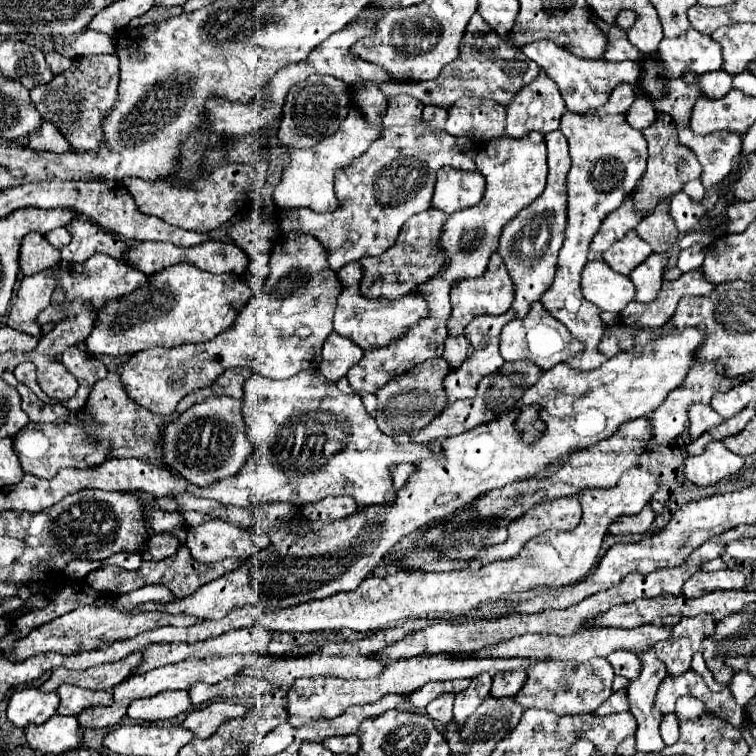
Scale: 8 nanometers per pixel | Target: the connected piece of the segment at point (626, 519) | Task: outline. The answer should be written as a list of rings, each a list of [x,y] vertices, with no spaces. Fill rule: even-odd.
[[[646,504],[638,514],[624,514],[616,518],[608,532],[610,534],[644,534],[654,522],[654,510]]]

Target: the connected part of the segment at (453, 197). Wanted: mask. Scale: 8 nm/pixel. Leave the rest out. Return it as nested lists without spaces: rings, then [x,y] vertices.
[[[440,170],[432,206],[446,214],[476,206],[484,196],[484,186],[486,182],[480,172],[462,174],[460,170]]]

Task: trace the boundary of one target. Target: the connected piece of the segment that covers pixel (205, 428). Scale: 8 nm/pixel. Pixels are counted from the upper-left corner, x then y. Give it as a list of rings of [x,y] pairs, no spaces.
[[[210,396],[190,406],[162,430],[162,460],[196,486],[210,486],[234,476],[252,452],[242,416],[242,400],[228,396]]]

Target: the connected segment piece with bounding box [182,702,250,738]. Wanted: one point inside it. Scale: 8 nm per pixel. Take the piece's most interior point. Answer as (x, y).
(204, 722)

